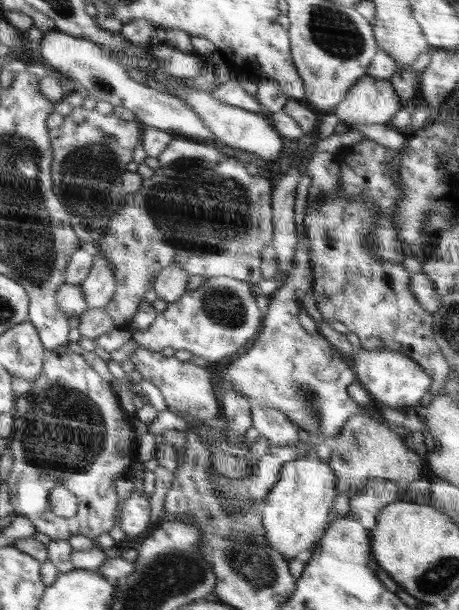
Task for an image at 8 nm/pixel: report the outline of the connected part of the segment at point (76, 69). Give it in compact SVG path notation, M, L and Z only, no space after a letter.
M59 30L44 33L41 40L41 57L44 63L69 80L77 80L90 97L97 101L107 101L111 105L126 107L135 114L136 121L163 131L218 145L214 133L209 131L205 122L184 101L168 93L161 93L137 81L132 81L127 71L112 55L88 39L73 37Z

